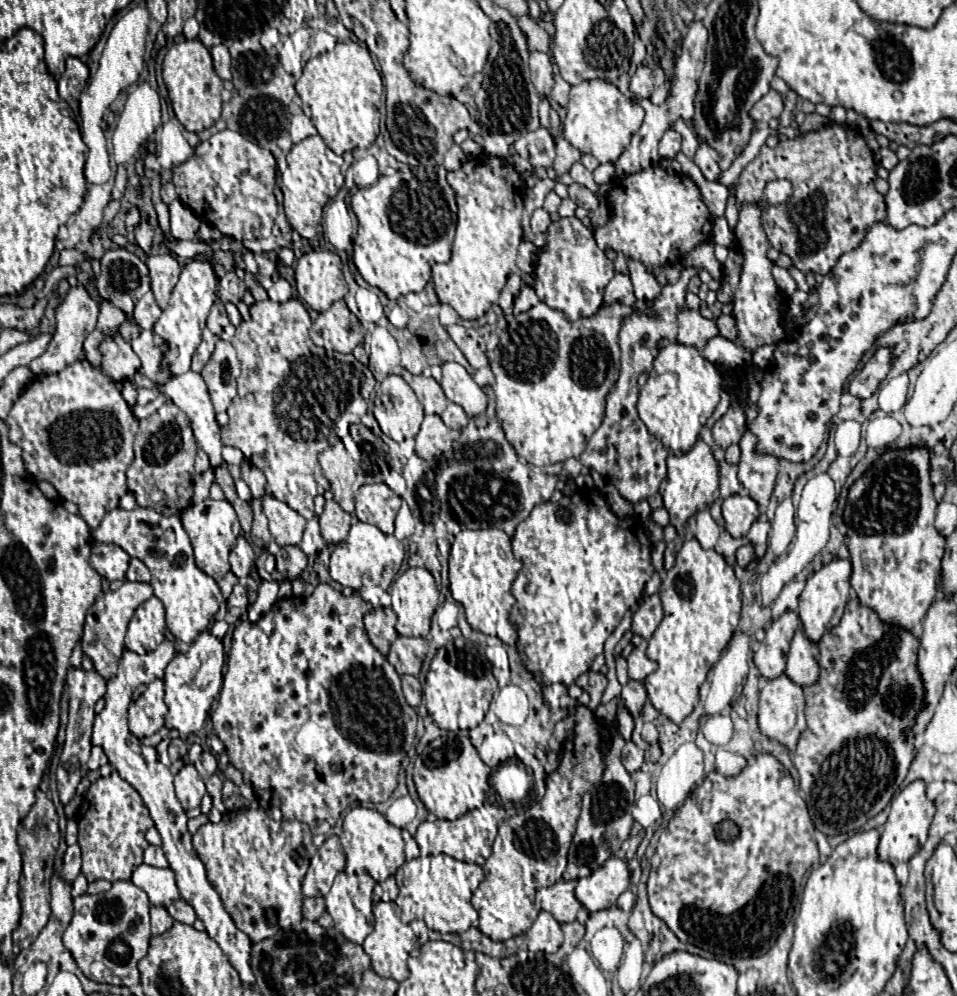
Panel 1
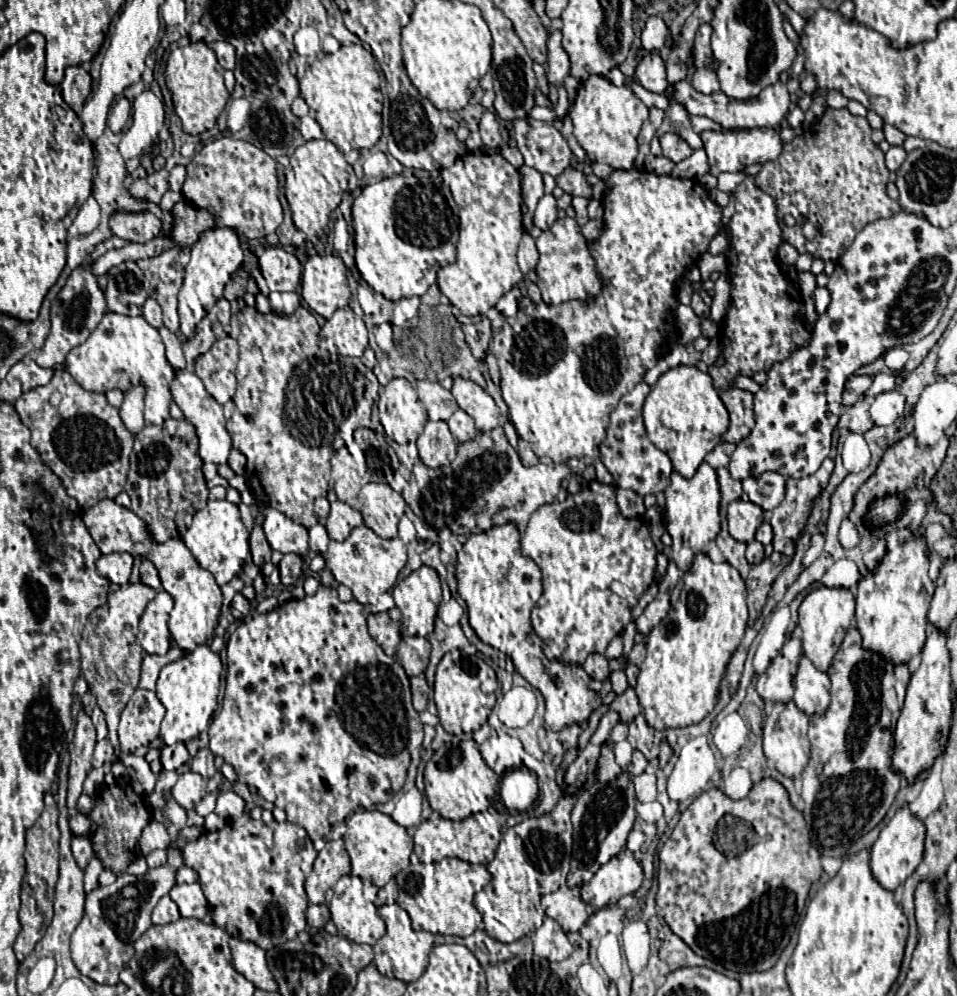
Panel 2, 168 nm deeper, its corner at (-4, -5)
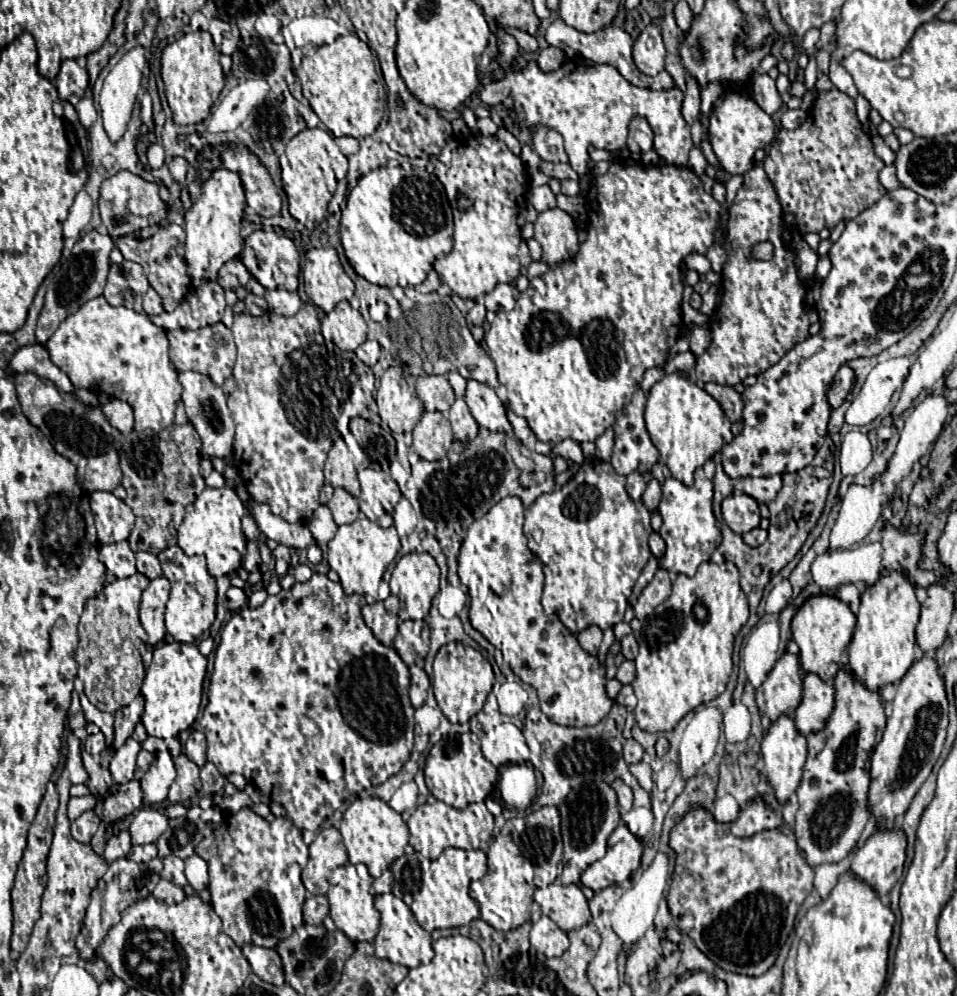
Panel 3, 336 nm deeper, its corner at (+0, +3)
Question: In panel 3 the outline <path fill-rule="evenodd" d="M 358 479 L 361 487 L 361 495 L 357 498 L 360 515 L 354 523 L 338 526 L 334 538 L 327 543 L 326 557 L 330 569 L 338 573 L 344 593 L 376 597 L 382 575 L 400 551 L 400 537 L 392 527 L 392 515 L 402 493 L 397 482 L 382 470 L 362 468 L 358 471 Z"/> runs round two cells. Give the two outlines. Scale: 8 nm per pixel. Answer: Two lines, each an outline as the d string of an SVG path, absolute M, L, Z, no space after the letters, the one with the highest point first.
M374 469L358 471L361 495L358 496L358 508L370 521L382 528L392 527L396 504L402 498L397 482L390 474Z
M360 512L354 523L338 526L334 538L327 543L326 551L329 567L338 573L344 593L376 597L382 575L400 551L400 537L394 527L382 528Z

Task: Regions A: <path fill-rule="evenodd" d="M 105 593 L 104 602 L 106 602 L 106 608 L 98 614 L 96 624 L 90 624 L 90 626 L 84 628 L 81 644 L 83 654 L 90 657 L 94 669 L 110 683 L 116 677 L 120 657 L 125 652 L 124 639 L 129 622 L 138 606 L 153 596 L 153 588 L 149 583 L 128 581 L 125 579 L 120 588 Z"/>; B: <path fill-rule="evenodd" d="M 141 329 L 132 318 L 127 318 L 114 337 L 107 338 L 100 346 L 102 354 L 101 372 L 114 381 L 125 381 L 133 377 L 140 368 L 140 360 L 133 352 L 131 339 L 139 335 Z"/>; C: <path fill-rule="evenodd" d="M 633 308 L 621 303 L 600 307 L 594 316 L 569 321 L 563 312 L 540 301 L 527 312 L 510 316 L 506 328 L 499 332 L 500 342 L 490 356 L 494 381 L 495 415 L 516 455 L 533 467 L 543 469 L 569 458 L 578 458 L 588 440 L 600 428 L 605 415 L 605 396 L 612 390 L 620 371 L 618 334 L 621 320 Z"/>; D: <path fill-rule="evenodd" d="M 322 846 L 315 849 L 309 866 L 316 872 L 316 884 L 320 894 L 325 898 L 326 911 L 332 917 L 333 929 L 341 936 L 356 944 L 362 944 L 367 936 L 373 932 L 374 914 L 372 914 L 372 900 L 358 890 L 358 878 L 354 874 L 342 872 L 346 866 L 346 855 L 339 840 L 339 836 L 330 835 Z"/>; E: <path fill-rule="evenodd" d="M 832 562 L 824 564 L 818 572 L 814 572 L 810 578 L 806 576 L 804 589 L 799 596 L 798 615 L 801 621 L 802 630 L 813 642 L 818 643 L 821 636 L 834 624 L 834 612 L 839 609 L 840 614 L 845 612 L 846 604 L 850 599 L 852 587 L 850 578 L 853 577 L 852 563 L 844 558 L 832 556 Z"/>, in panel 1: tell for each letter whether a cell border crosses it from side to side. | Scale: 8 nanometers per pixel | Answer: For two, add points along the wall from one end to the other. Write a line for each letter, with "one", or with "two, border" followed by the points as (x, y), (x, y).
A: one
B: one
C: one
D: two, border (341, 872), (335, 876), (329, 890), (322, 896)
E: one

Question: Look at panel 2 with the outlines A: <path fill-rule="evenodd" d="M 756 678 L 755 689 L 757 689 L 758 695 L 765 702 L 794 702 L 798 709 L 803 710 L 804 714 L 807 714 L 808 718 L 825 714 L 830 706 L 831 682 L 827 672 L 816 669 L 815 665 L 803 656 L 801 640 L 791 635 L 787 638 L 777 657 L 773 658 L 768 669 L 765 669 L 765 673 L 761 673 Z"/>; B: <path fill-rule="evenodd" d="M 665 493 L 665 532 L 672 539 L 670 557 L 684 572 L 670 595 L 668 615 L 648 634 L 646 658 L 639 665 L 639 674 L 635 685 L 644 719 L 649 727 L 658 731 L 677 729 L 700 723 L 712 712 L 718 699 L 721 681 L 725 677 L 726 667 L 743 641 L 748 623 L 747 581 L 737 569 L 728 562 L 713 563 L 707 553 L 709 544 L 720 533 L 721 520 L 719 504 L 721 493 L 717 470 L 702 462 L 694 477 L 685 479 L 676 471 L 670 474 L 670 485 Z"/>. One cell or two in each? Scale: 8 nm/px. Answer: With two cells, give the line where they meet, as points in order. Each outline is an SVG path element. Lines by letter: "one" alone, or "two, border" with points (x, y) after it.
A: two, border (803, 656), (798, 662), (792, 680), (794, 687), (793, 701)
B: two, border (706, 554), (698, 553), (693, 558), (691, 567), (684, 572)

